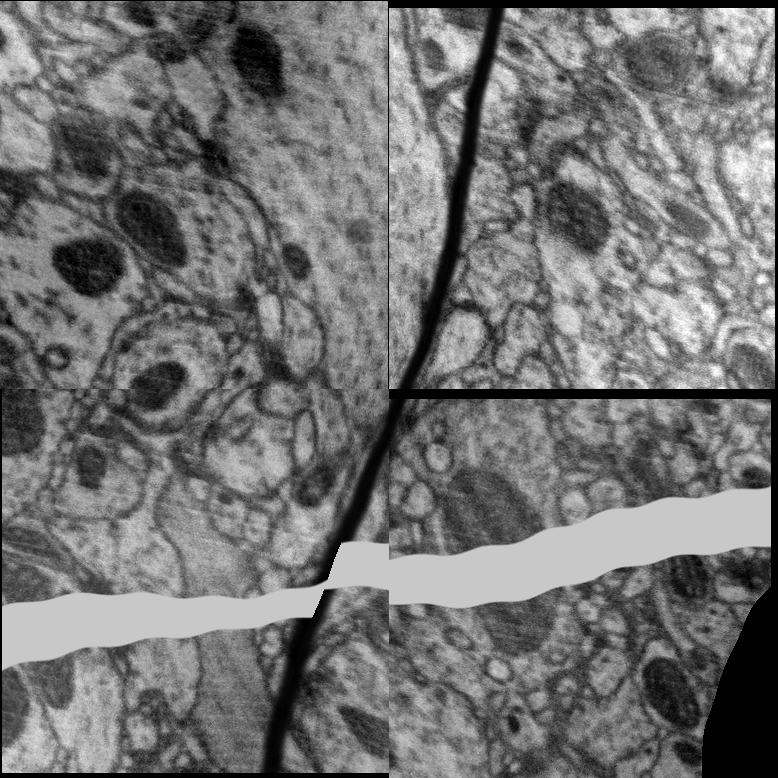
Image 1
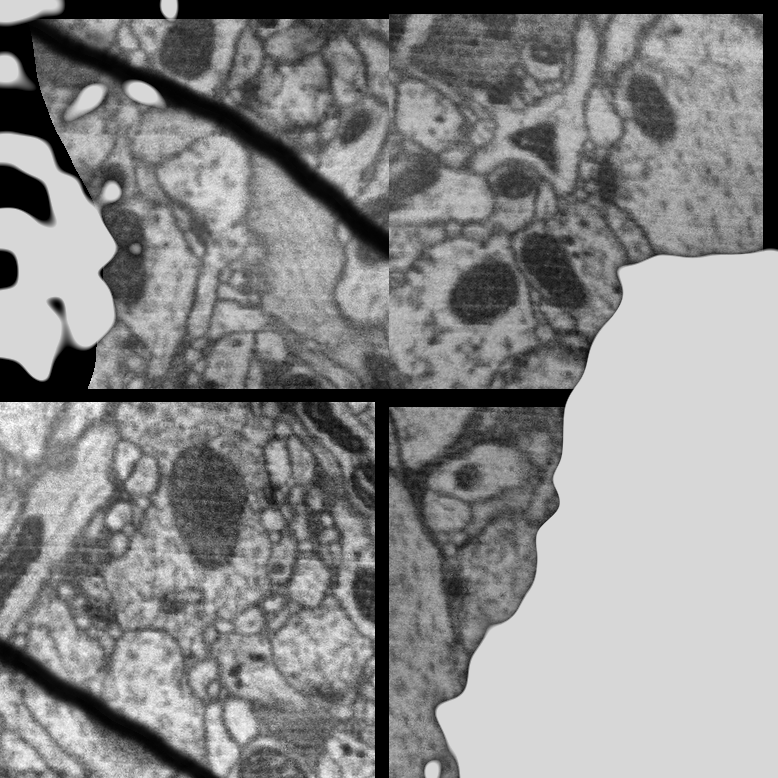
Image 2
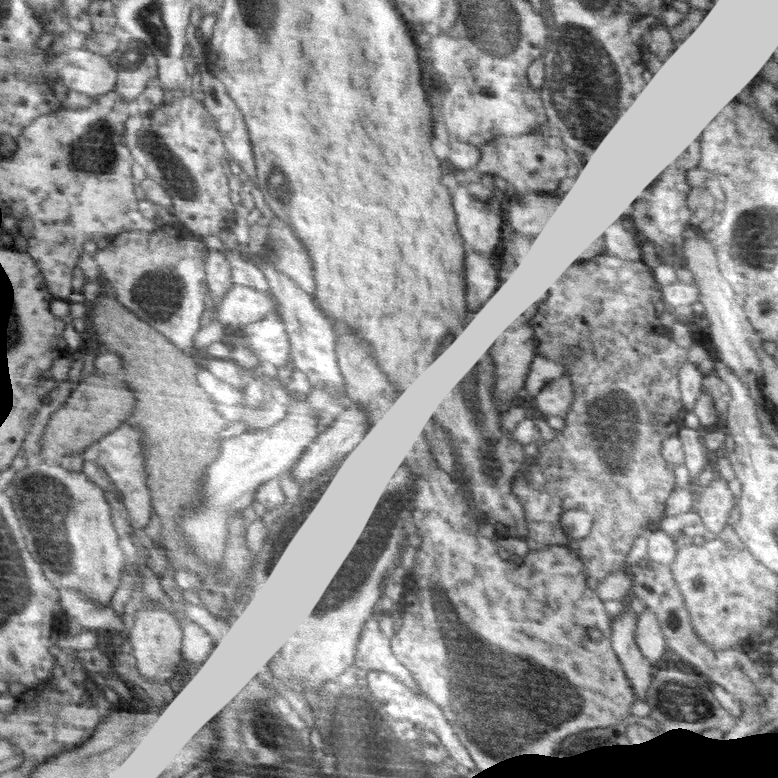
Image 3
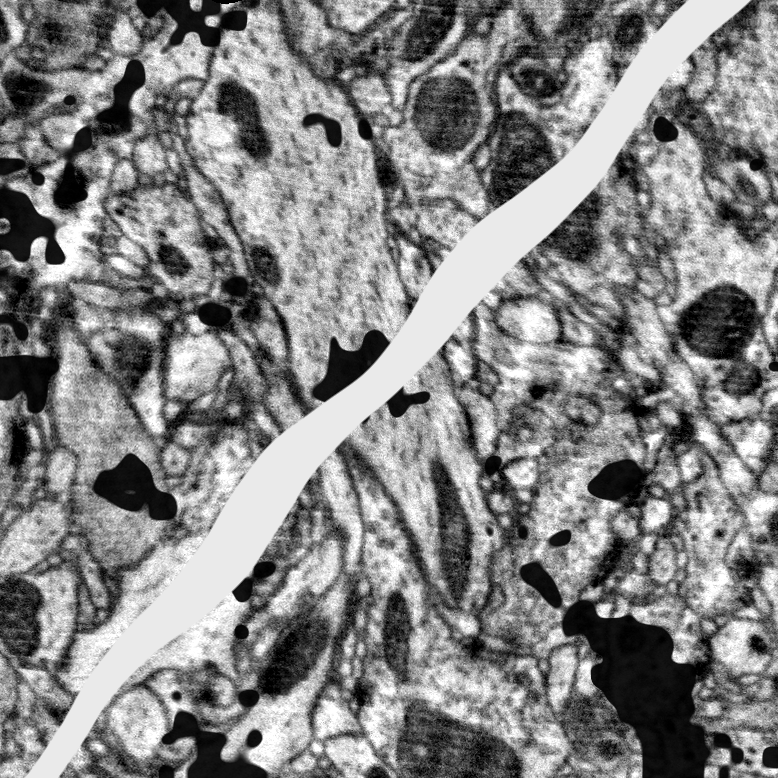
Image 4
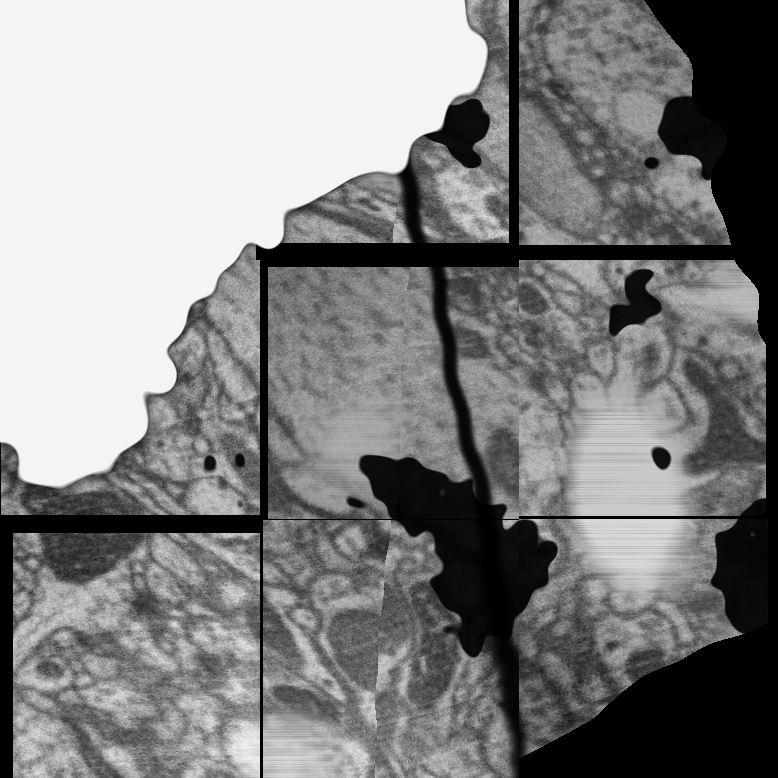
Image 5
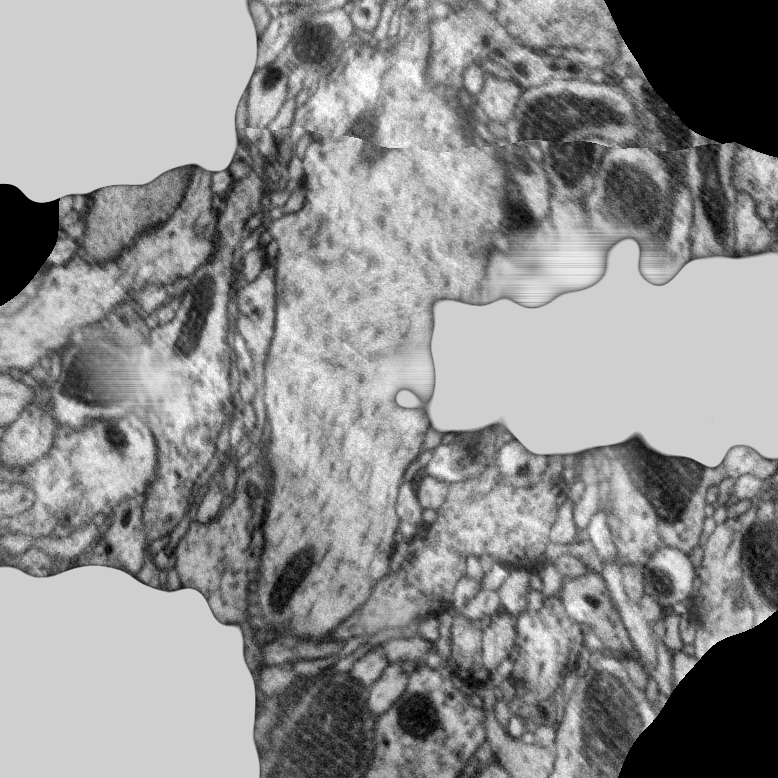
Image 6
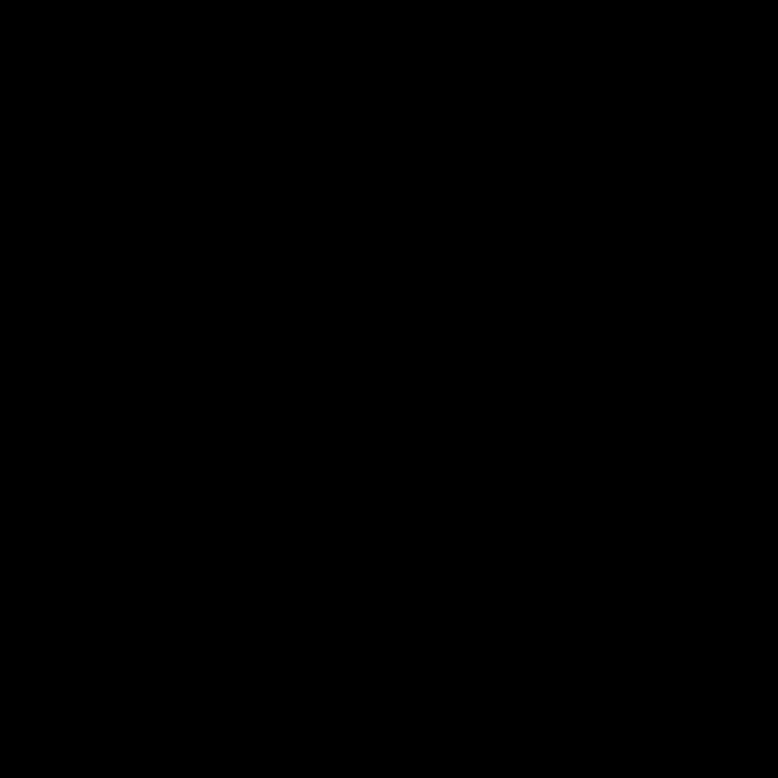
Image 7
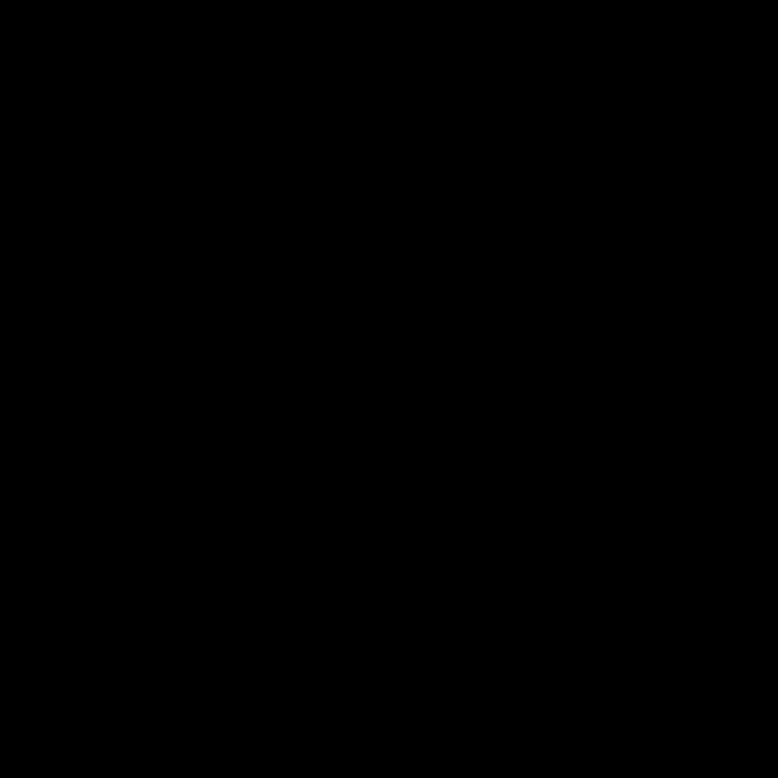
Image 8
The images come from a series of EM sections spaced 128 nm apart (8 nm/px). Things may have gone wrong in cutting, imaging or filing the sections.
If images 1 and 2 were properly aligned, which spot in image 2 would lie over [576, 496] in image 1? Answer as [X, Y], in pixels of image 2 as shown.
[273, 448]

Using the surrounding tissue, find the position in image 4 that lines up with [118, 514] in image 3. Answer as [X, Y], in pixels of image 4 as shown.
[84, 608]

